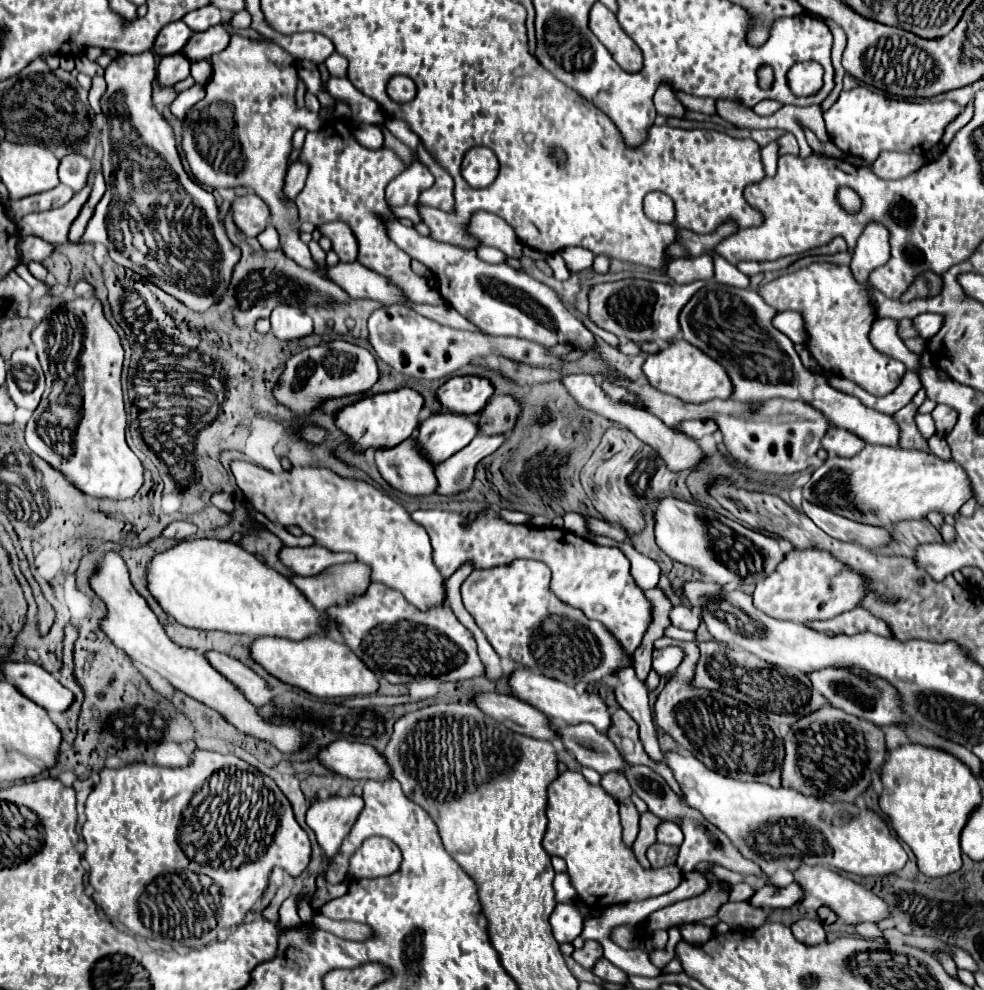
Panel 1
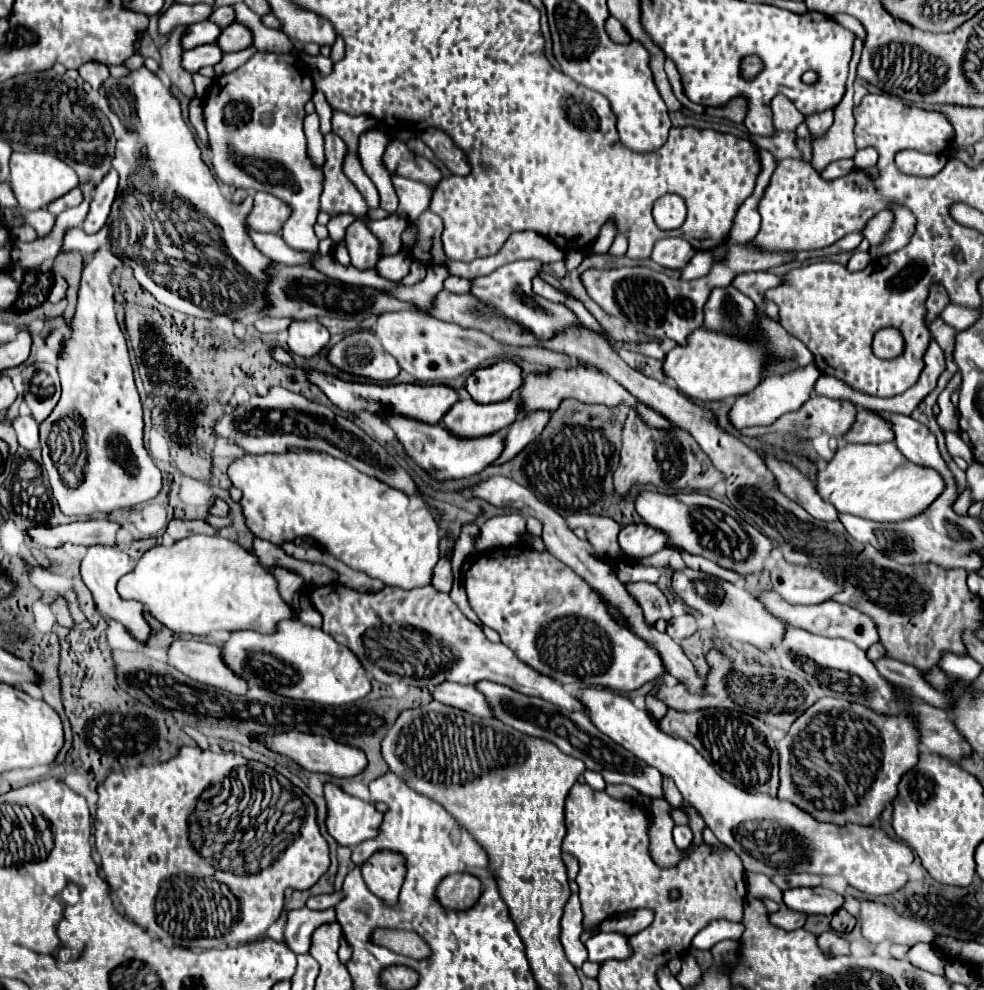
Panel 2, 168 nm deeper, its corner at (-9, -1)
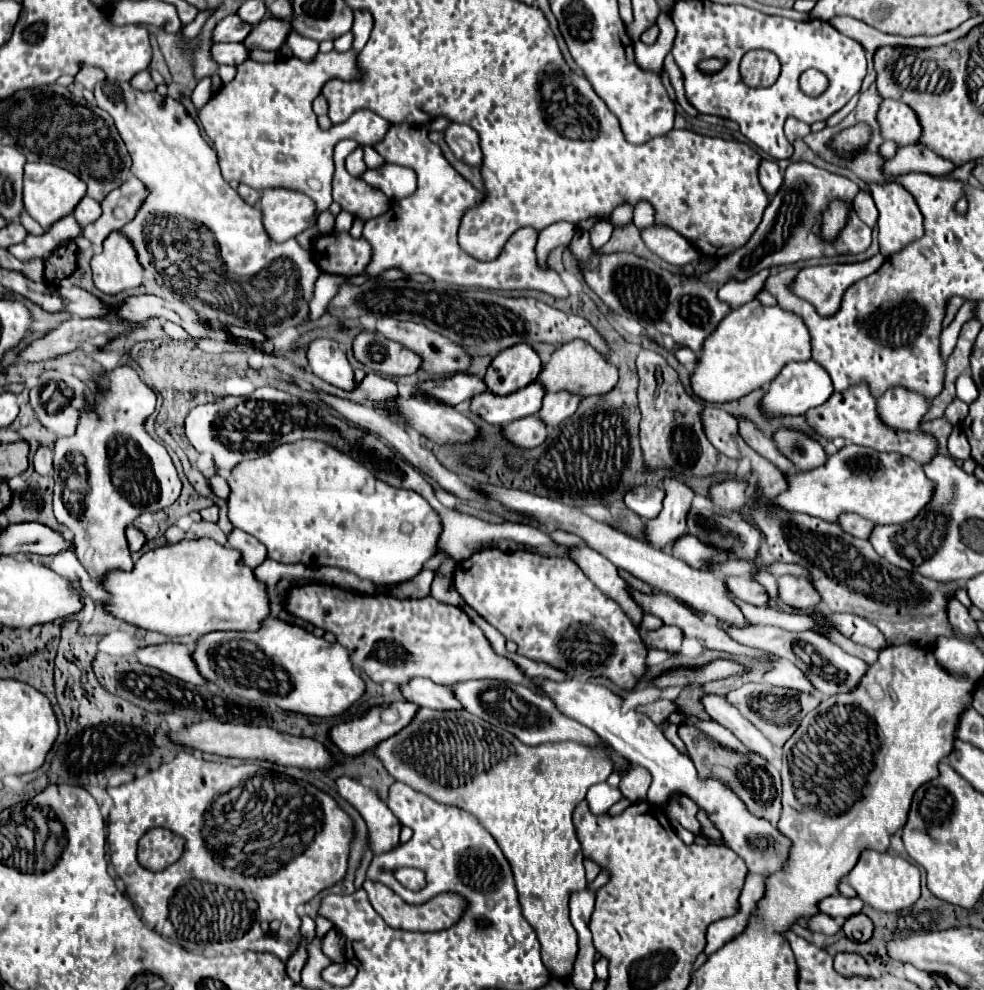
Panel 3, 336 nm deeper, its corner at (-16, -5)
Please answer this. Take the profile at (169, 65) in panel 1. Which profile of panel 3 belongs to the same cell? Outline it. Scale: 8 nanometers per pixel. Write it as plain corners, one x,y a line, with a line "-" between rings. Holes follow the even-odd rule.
216,43
212,55
220,65
238,65
248,59
248,47
244,43

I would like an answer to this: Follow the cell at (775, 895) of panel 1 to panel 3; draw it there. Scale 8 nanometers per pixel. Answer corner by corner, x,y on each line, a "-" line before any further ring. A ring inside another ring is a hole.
842,895
826,897
820,903
820,911
824,911
826,915
830,915
834,919
848,919
852,915
858,915
862,911
862,907
864,907
864,903
858,897
848,899
848,897
842,897

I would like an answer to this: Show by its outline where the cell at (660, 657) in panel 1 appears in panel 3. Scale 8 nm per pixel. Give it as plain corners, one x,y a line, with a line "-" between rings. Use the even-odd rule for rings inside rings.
484,549
456,565
454,585
460,597
506,639
512,639
518,645
518,653
528,659
544,661
576,679
608,677
622,689
632,689
646,673
648,651
644,649
638,629
620,605
604,595
570,559
540,557
530,551
504,553
500,549

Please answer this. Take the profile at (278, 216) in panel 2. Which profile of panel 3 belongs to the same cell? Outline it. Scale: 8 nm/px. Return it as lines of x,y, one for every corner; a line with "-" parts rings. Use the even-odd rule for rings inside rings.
264,189
260,209
264,215
264,229
276,243
284,243
316,223
316,203
308,195
296,193
294,189

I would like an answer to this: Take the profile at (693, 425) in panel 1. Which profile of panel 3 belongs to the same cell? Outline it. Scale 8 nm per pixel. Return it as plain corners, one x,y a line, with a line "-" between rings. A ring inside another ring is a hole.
804,361
804,363
788,363
782,371
780,377
776,377
764,399
762,399
762,407
768,415
804,415
808,409
822,405
824,401
828,401
828,397
832,395
834,387
832,381
828,377
828,371
824,371
824,367
820,367
820,363
816,361

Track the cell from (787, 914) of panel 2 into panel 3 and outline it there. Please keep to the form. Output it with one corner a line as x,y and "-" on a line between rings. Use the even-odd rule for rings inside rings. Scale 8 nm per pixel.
826,913
814,915
808,923
810,923
812,931
820,931
824,935
836,935
840,931
840,923
836,919
832,919
830,915
826,915

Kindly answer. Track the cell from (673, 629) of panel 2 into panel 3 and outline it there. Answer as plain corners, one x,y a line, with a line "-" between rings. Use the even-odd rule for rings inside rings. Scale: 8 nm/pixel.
664,625
656,631
644,633
642,641
648,651
658,649
658,651
666,651
666,653
676,653
676,651
680,651
680,645
682,645
682,633
676,627

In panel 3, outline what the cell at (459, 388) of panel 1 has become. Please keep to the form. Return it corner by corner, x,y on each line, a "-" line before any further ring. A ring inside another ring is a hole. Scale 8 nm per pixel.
514,345
492,359
484,381
492,393
508,395
536,381
540,371
538,353
530,345

